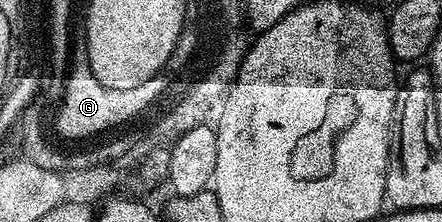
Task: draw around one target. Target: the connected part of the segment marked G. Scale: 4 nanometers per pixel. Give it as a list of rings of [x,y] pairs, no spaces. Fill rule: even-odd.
[[[79,38],[70,45],[69,67],[66,69],[67,103],[61,103],[63,112],[55,112],[53,120],[55,128],[67,140],[83,140],[86,136],[95,136],[98,132],[107,132],[118,124],[134,118],[143,112],[167,88],[166,75],[160,74],[141,82],[141,86],[133,86],[133,90],[113,90],[105,86],[93,74],[89,66],[86,39]]]

